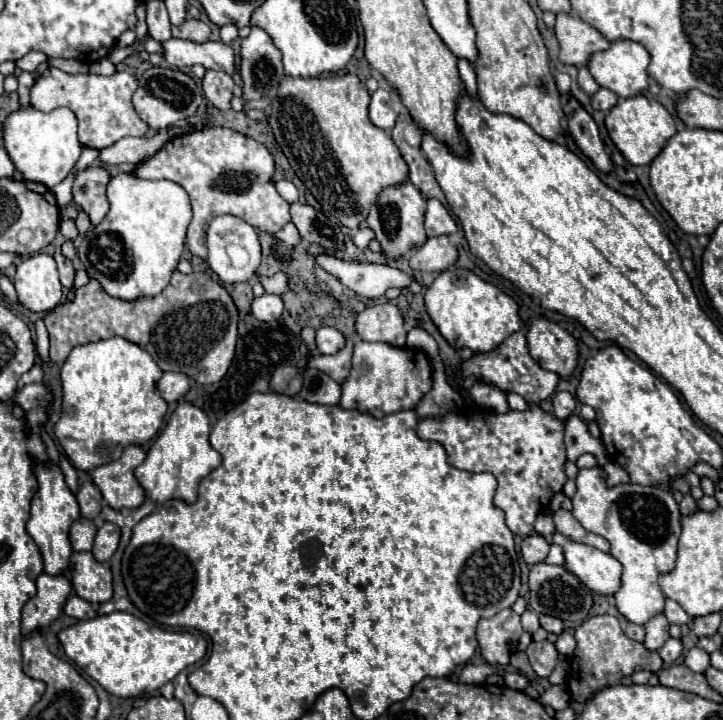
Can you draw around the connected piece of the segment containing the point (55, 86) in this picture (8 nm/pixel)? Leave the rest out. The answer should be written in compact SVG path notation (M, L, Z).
M50 69L50 73L40 77L32 91L30 91L30 103L32 107L40 111L56 109L56 107L68 107L74 111L78 119L78 137L84 147L92 149L104 149L120 141L122 137L144 137L148 131L148 125L138 117L138 113L132 107L132 93L136 91L138 81L132 75L116 73L112 77L102 75L70 75L60 69Z

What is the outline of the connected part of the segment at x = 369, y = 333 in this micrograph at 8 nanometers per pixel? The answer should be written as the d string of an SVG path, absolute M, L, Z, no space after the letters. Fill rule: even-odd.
M394 303L366 307L358 313L354 327L364 341L384 341L394 347L404 347L406 343L404 319Z

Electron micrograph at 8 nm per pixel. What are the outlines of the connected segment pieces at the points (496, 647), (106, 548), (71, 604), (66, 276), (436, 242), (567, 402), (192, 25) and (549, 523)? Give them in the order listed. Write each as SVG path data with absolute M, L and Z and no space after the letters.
M502 609L490 619L480 619L476 629L476 639L482 657L490 665L506 667L510 663L510 655L518 647L518 639L522 635L520 615L512 609Z
M104 523L98 529L96 539L94 539L94 547L92 547L92 555L96 557L96 561L106 563L114 555L118 541L120 541L120 527L114 523Z
M70 595L70 597L66 599L66 603L64 603L64 613L70 615L70 617L76 617L76 619L92 619L92 617L96 617L94 607L92 607L88 601L80 599L78 595Z
M58 251L58 253L54 253L54 259L56 259L56 263L58 263L58 273L60 273L60 281L62 281L62 285L68 289L68 287L72 287L72 281L74 281L74 267L72 267L72 263Z
M440 235L440 237L428 239L420 249L416 249L410 255L408 265L412 271L438 273L438 271L450 269L456 263L456 259L458 259L456 247L450 245L446 235Z
M558 391L552 397L552 407L554 407L554 415L558 419L566 421L574 413L574 409L576 409L576 399L568 391Z
M188 19L180 27L172 27L172 37L188 39L194 43L204 43L210 37L210 27L198 19Z
M540 513L538 519L534 523L534 531L546 539L550 539L554 533L556 533L556 527L554 527L554 521L552 521L552 515L548 513Z

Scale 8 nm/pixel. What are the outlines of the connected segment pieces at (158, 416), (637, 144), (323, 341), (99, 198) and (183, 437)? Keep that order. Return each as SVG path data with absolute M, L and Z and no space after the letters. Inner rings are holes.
M124 337L100 339L94 343L78 345L70 351L60 369L62 413L58 423L54 425L54 435L76 469L92 471L108 461L116 461L116 457L120 457L124 447L142 445L156 437L168 409L166 401L160 397L156 389L160 377L162 369L156 365L152 355Z
M638 95L618 101L618 105L606 115L606 129L630 165L650 165L652 159L664 149L668 139L676 133L676 123L662 103L646 95Z
M320 327L316 331L316 349L324 355L332 355L344 347L344 335L334 327Z
M84 169L78 173L74 181L74 203L90 215L92 225L98 225L108 213L108 199L106 199L106 185L110 175L106 169Z
M182 401L170 415L164 431L152 443L144 463L136 467L136 479L146 489L146 495L156 503L164 503L168 499L182 499L186 503L194 503L198 483L212 469L216 469L220 461L220 453L210 445L210 421L206 413L200 407Z

